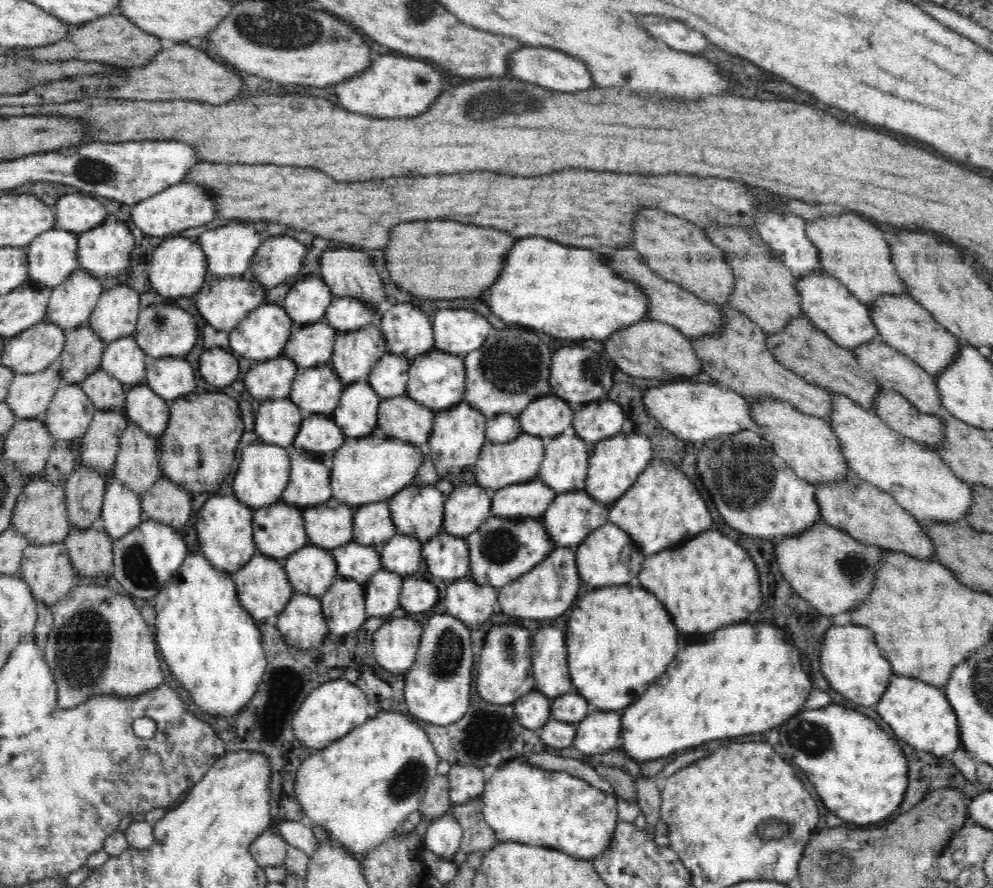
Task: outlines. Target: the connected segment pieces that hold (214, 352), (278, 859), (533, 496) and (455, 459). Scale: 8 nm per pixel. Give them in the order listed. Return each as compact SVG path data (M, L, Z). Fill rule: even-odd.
M206 349L199 358L202 378L214 386L228 386L238 378L238 360L230 350Z
M262 832L254 842L248 846L249 853L260 866L279 866L285 864L289 844L275 833Z
M536 479L532 482L518 482L491 493L491 514L498 517L519 519L520 516L536 518L544 514L557 492Z
M465 400L446 412L435 414L433 430L428 441L428 459L434 463L441 478L460 474L464 468L478 460L480 451L486 443L486 422L486 416Z

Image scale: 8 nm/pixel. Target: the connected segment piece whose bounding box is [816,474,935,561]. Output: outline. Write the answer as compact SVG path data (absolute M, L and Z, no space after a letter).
M849 474L840 482L822 482L816 490L816 501L821 522L848 533L850 537L864 544L906 553L922 561L935 557L932 539L924 531L923 523L902 508L892 495L858 476Z

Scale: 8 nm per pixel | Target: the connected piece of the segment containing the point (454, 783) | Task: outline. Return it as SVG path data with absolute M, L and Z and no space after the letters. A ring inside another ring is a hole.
M452 765L449 774L449 798L453 805L466 804L481 797L485 790L486 778L480 768Z

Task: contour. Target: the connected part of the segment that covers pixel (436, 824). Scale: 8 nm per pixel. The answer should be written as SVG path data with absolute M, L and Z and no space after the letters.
M442 813L440 818L432 820L426 830L425 848L438 855L440 859L452 861L456 851L461 848L463 829L450 813Z

